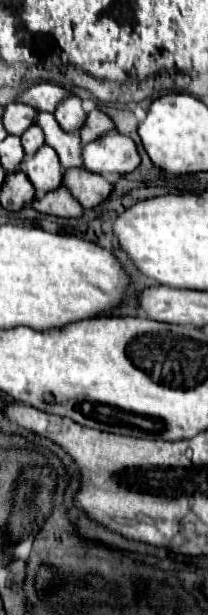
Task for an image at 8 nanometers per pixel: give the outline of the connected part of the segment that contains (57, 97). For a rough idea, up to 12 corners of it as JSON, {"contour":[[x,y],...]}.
{"contour":[[32,85],[18,101],[38,111],[54,113],[68,97],[60,85]]}

